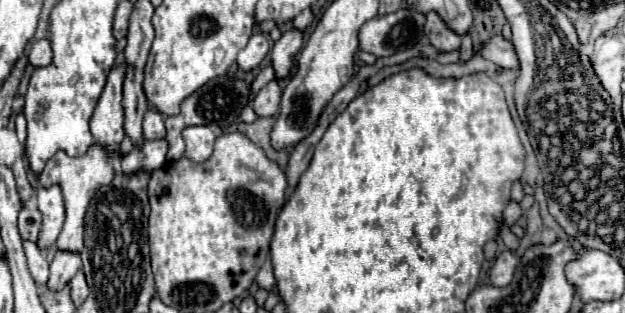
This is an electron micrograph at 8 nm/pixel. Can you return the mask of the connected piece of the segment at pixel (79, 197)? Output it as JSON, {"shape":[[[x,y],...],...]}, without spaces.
{"shape":[[[92,145],[88,149],[86,155],[80,155],[80,157],[70,157],[66,153],[56,153],[54,155],[54,161],[50,159],[48,165],[44,167],[44,173],[40,173],[40,183],[44,187],[48,185],[60,185],[62,187],[62,193],[64,193],[64,203],[66,203],[66,221],[64,221],[64,227],[62,227],[62,233],[56,241],[56,247],[60,251],[72,251],[72,253],[80,253],[84,243],[82,243],[82,237],[84,237],[84,213],[88,209],[88,203],[92,199],[92,195],[96,193],[96,189],[100,185],[108,185],[116,173],[116,167],[118,167],[118,161],[120,161],[120,155],[114,151],[114,153],[106,153],[104,149],[100,149],[98,145]]]}

